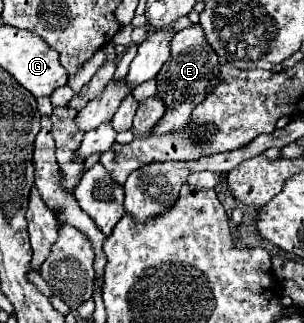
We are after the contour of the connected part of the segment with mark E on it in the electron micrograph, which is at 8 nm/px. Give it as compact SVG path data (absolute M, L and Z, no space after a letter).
M200 24L176 32L170 44L170 58L168 62L164 62L156 78L160 100L166 106L172 106L174 102L182 102L182 98L190 98L190 94L200 94L200 92L204 94L206 86L210 86L210 74L214 74L216 66L218 66L218 54L206 42Z

